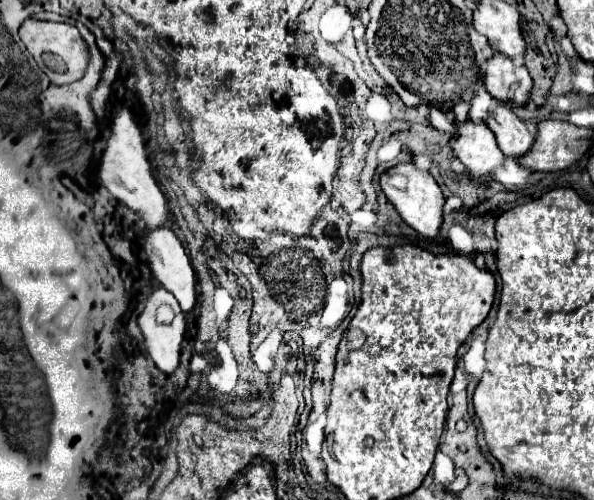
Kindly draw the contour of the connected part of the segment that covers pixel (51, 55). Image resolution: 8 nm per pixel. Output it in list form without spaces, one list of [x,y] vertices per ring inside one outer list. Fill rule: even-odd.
[[[24,19],[20,25],[20,41],[26,45],[30,55],[36,59],[38,67],[44,69],[44,73],[50,77],[52,83],[56,85],[68,85],[74,79],[80,79],[84,73],[88,55],[86,55],[86,43],[82,41],[78,29],[74,25],[64,25],[64,23],[50,23],[50,21],[40,21],[40,19]]]

